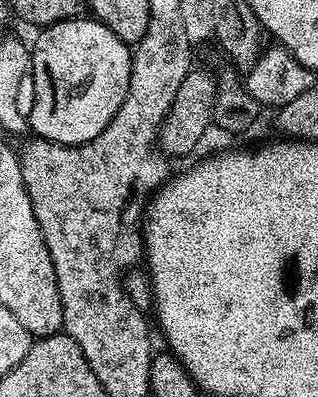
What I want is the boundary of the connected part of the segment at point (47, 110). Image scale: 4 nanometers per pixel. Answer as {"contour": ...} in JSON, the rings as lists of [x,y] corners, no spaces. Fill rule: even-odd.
{"contour":[[[78,17],[52,23],[36,32],[37,40],[31,43],[31,87],[33,83],[33,108],[28,108],[27,118],[32,134],[39,139],[49,139],[74,147],[91,141],[111,125],[111,117],[119,113],[123,97],[131,81],[133,52],[107,25],[92,17]]]}

